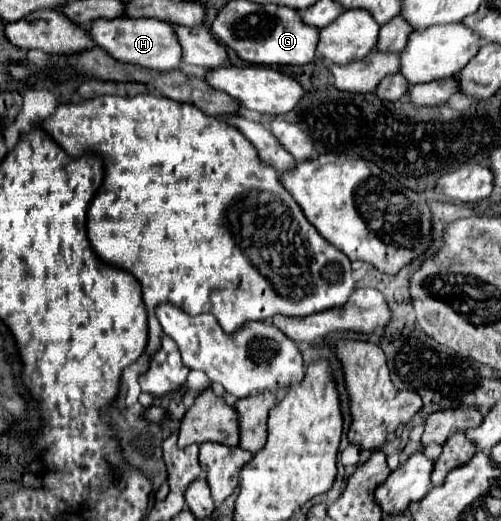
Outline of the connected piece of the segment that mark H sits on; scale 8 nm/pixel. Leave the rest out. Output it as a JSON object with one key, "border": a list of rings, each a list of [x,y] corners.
{"border":[[[116,17],[116,19],[96,19],[88,25],[90,39],[102,47],[112,59],[126,63],[126,65],[140,65],[146,69],[156,71],[172,71],[182,61],[182,49],[174,31],[168,23],[156,19],[130,19],[130,17]]]}

